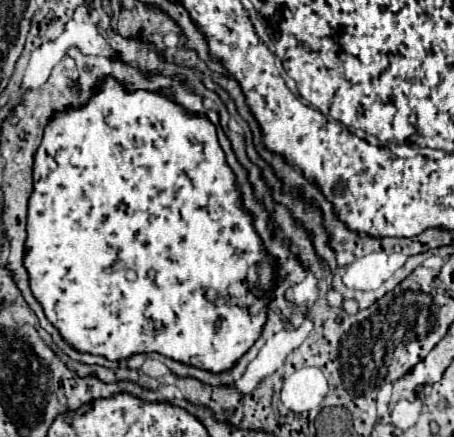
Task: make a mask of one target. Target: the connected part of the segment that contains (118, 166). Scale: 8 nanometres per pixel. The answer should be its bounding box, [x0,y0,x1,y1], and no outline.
[24,75,278,373]

